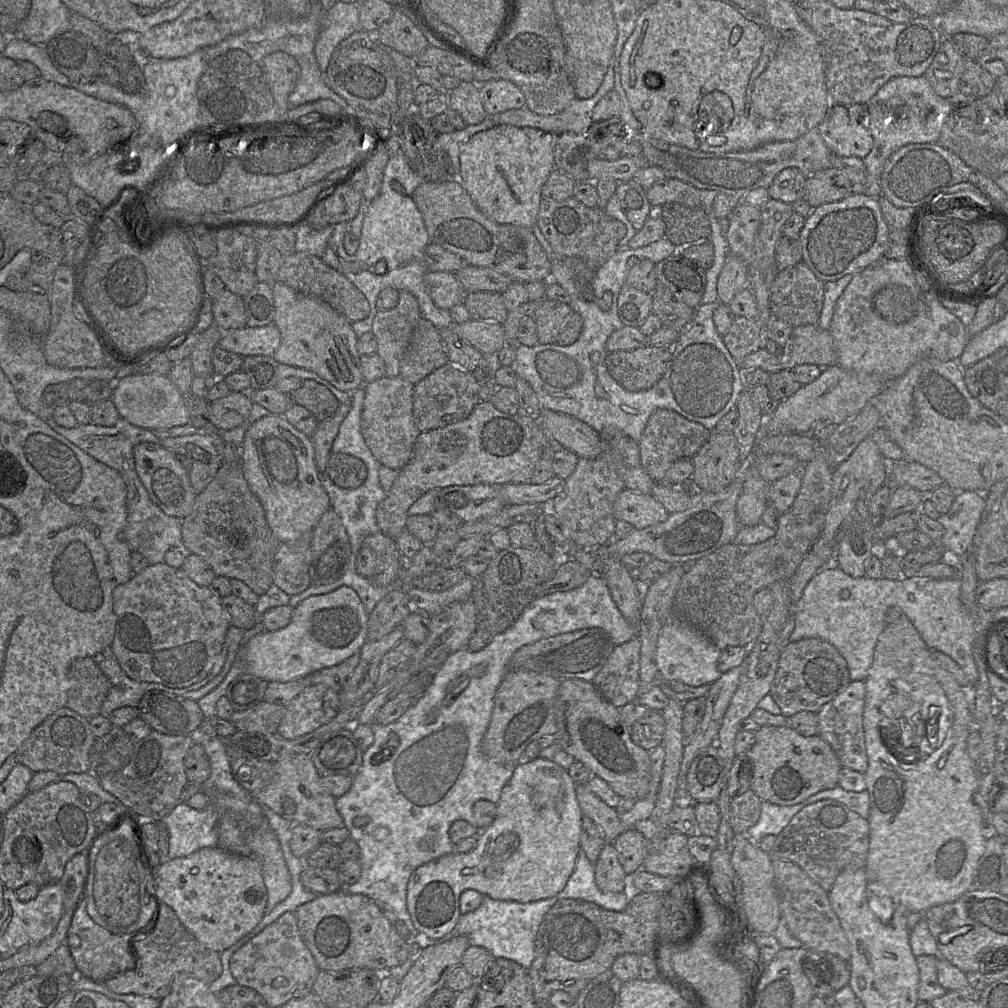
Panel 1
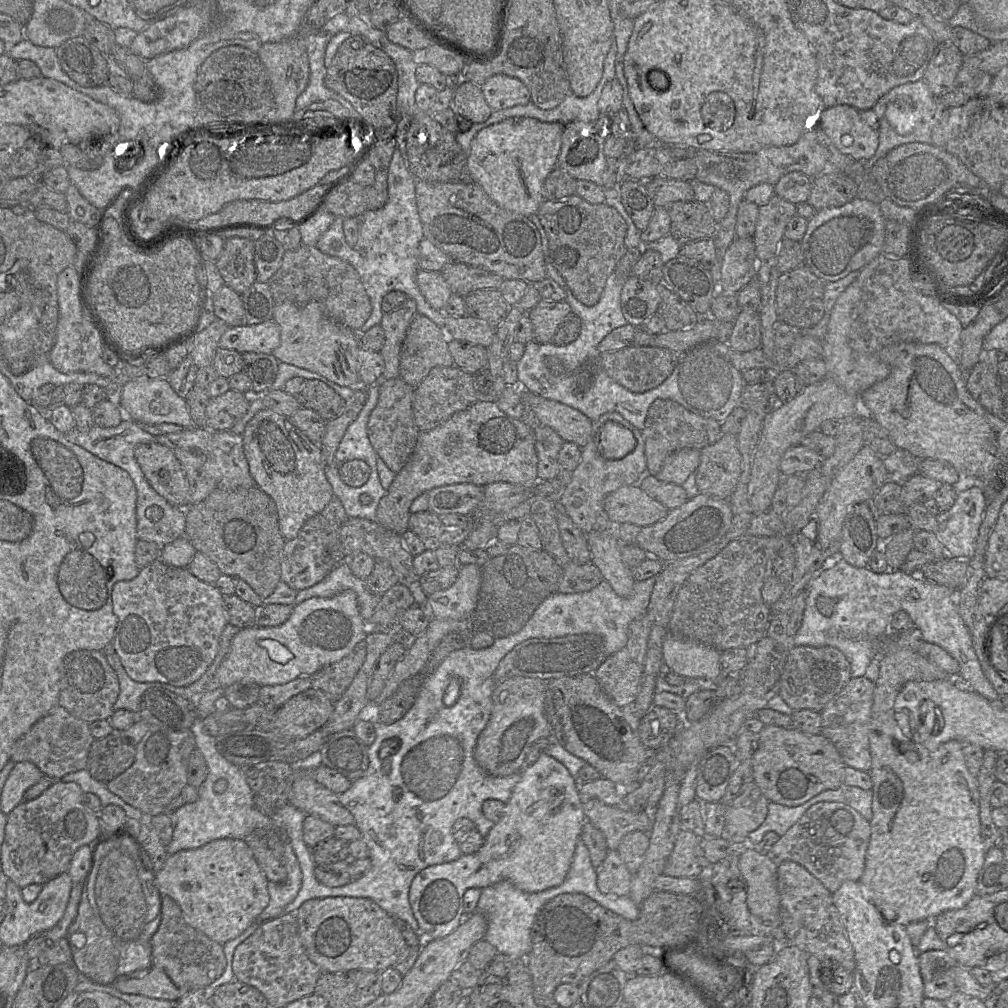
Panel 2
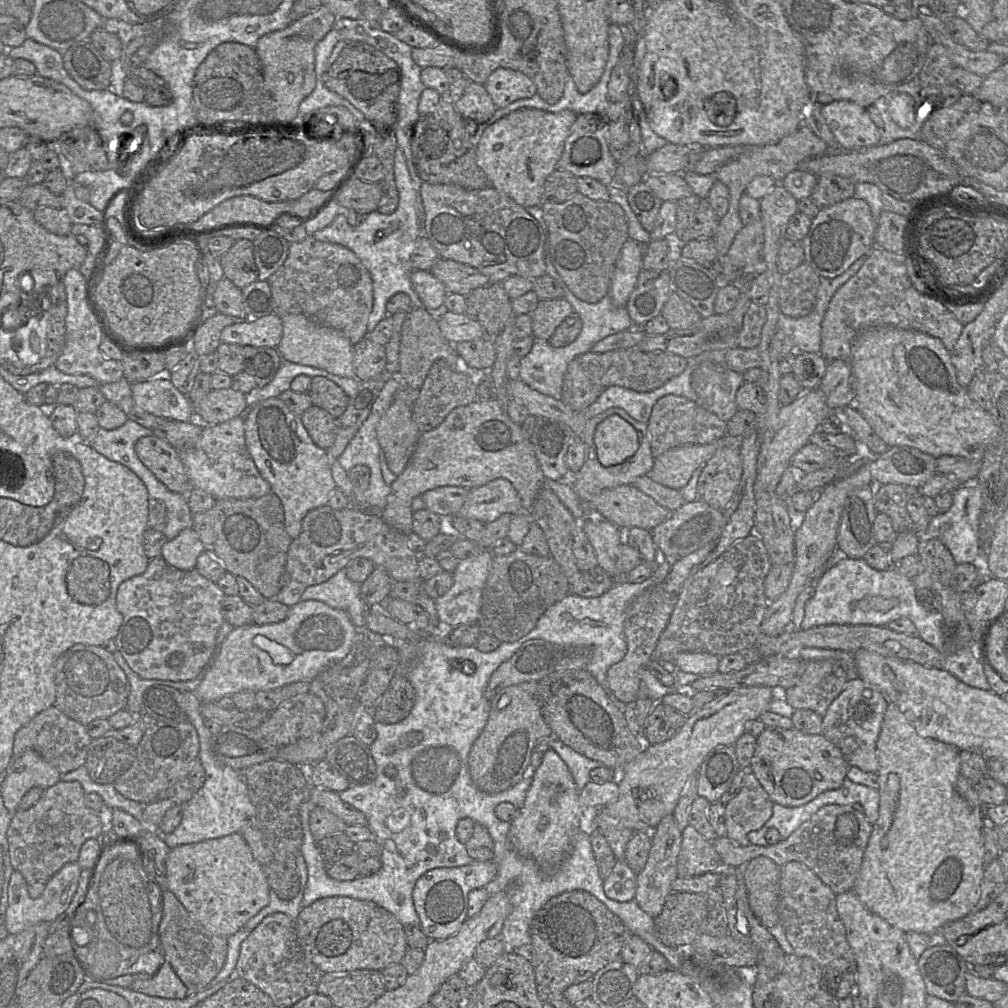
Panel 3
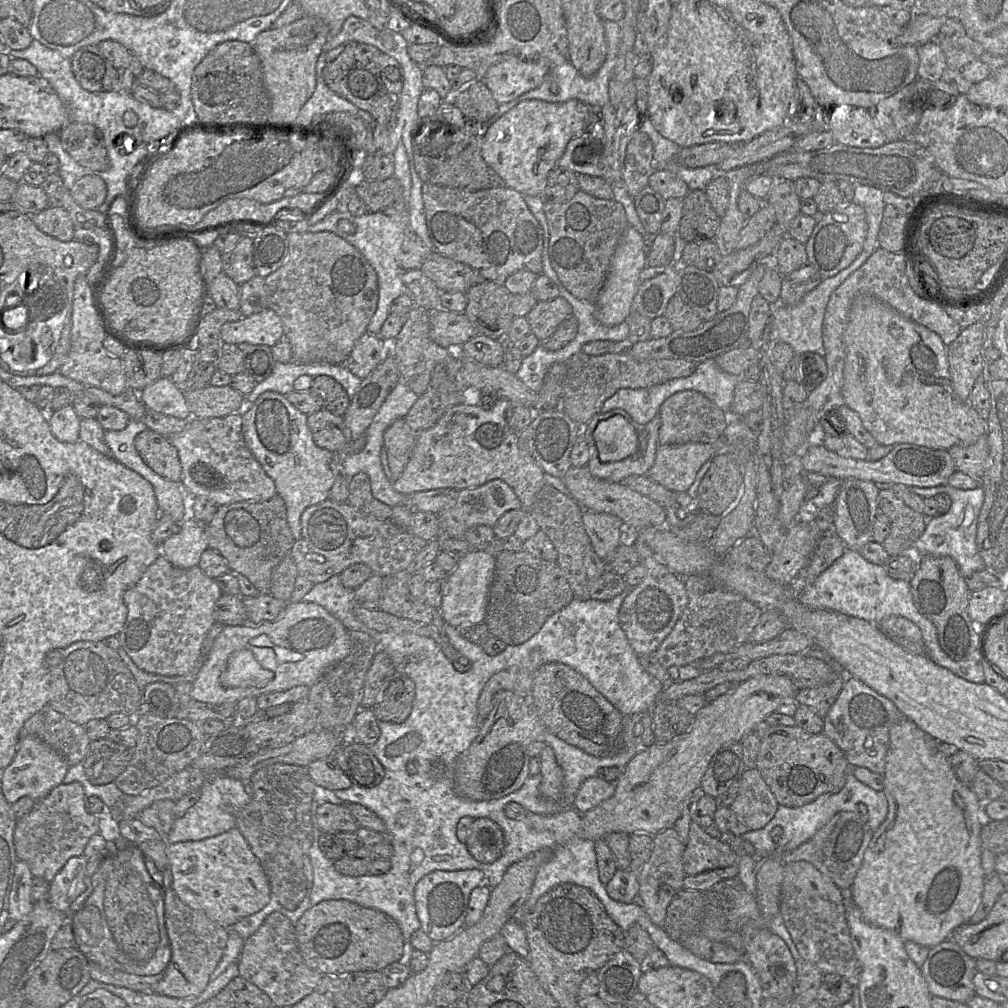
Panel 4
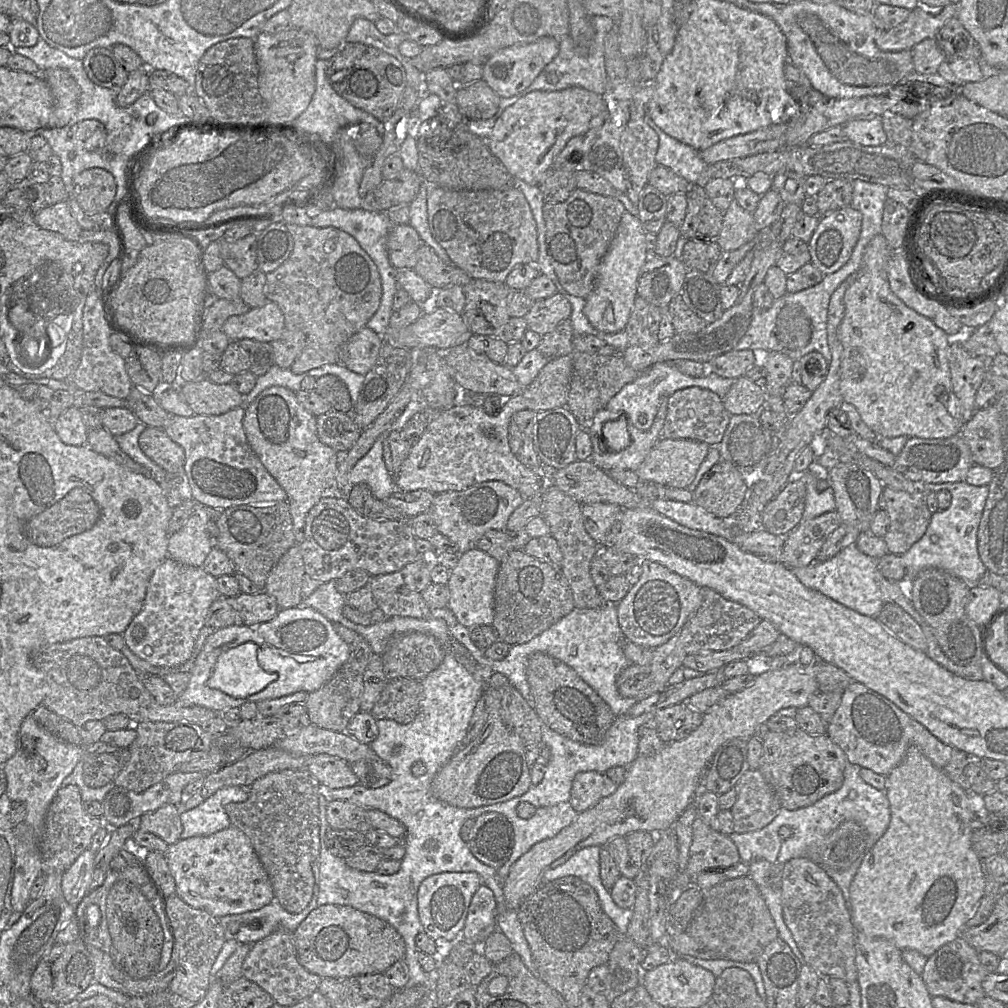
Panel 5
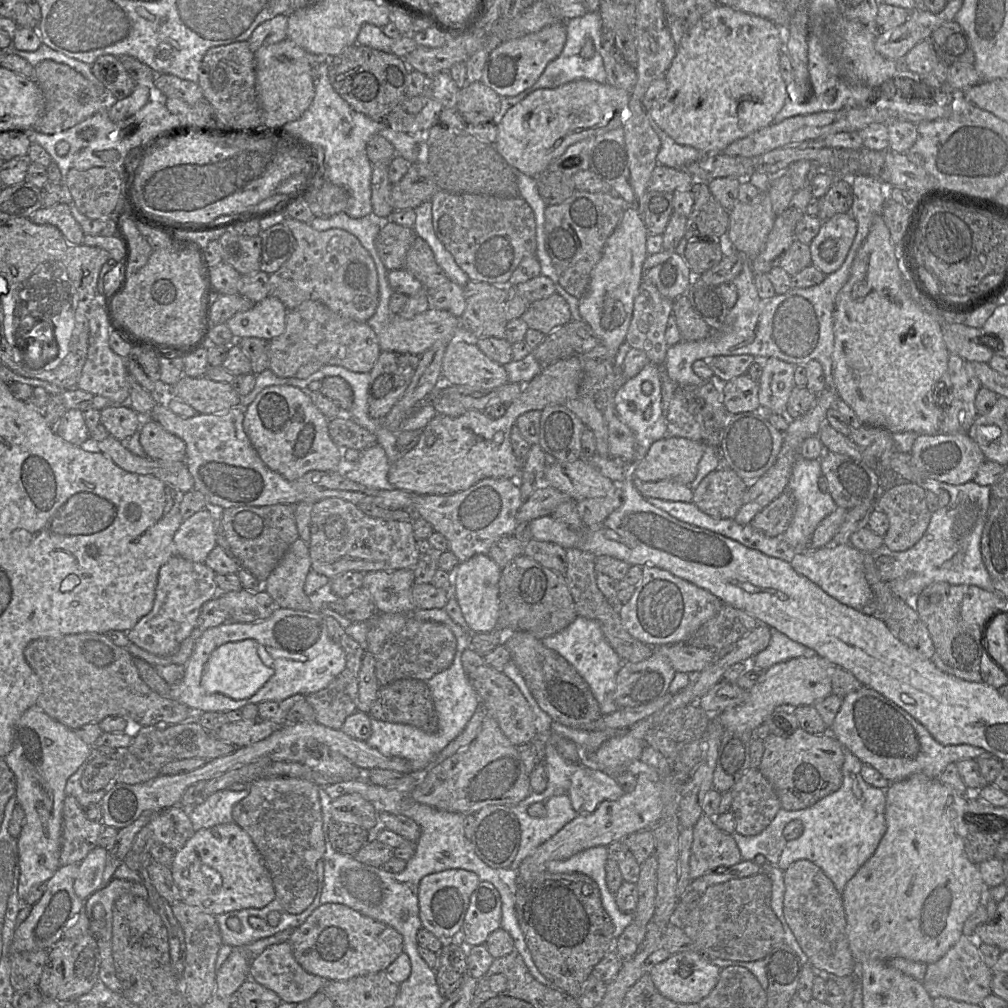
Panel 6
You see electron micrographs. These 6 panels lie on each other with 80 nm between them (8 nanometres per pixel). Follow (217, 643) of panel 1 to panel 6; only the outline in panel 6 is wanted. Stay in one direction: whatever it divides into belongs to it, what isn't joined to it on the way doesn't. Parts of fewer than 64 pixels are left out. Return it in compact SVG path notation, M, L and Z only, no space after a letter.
M179 555L172 556L159 569L152 610L127 632L128 639L157 656L176 653L181 643L197 627L203 604L219 594L215 575L204 563L192 562Z

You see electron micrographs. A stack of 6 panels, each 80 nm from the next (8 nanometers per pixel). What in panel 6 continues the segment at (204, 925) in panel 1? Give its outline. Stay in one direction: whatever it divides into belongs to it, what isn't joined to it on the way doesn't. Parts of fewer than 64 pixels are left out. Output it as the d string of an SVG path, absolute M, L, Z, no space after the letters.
M235 822L203 828L194 833L185 846L175 852L171 872L182 901L202 912L219 915L247 908L263 908L275 899L271 875L251 837Z

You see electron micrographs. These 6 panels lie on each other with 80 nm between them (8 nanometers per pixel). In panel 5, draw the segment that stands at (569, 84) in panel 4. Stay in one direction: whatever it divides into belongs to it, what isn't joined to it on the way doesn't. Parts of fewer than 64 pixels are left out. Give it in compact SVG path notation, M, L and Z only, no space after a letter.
M590 16L595 30L594 38L588 49L575 45L570 35L565 36L560 42L560 48L555 58L545 66L538 77L525 89L529 93L539 91L558 91L565 88L578 86L597 94L606 92L607 72L604 56L604 38L612 30L617 29L615 19L608 16Z

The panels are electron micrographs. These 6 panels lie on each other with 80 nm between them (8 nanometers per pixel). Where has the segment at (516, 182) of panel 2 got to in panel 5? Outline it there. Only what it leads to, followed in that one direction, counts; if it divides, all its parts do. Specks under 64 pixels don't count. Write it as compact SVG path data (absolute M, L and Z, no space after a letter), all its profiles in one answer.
M578 86L558 91L536 90L504 110L486 142L491 153L516 180L539 186L567 142L590 129L599 129L607 118L603 95Z

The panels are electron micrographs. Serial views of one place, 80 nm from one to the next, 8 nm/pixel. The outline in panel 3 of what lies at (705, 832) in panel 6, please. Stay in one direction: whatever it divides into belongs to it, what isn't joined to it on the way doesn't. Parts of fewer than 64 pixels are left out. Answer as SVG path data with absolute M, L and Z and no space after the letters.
M693 826L682 831L681 849L677 857L678 877L694 877L724 867L712 841L705 839Z

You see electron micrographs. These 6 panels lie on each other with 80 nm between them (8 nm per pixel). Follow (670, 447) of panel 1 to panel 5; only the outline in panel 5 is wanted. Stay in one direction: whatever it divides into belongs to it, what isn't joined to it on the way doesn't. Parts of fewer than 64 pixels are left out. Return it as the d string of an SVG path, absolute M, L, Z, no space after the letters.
M688 387L674 392L668 399L668 408L661 438L690 439L718 446L730 421L730 413L723 399L716 393L700 388Z

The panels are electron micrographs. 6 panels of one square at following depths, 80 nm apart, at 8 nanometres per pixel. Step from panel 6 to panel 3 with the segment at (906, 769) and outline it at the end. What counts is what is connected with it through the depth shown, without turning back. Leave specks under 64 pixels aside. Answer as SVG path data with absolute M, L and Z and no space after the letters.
M861 678L849 680L823 716L821 734L841 751L849 766L858 767L864 772L877 773L879 763L876 743L888 704L873 684Z

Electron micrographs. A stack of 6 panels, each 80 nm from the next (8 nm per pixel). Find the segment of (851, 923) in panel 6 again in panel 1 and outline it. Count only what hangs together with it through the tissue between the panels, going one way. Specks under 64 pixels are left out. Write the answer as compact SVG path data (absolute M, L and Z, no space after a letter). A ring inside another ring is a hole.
M902 615L898 621L892 624L887 624L885 629L879 635L874 651L873 662L868 670L865 684L866 698L863 712L863 728L865 735L866 754L868 758L868 767L864 773L864 777L866 783L866 791L869 793L870 798L868 818L869 849L865 867L867 883L870 881L882 884L887 889L889 896L895 903L895 911L903 911L907 913L907 915L908 913L913 912L924 913L926 910L933 906L953 902L968 890L972 889L974 872L977 868L979 859L985 851L987 836L990 833L993 833L990 832L990 829L985 824L980 808L974 802L974 793L977 788L976 762L970 758L967 752L967 738L972 731L977 731L975 730L974 704L971 703L971 694L969 693L969 689L965 689L963 686L961 686L960 683L954 678L954 676L940 665L940 663L933 656L932 650L923 641L918 630L906 615ZM913 673L926 674L937 680L945 691L950 707L954 714L953 723L947 731L942 745L930 755L913 755L912 751L915 750L912 747L906 748L904 745L906 733L905 726L903 726L903 724L900 722L896 722L901 717L906 718L906 711L910 709L912 705L917 704L916 699L913 698L913 682L911 681L914 675ZM893 728L903 728L903 739L898 739L898 744L904 749L902 749L898 744L893 744L893 741L900 736L897 731L893 730Z

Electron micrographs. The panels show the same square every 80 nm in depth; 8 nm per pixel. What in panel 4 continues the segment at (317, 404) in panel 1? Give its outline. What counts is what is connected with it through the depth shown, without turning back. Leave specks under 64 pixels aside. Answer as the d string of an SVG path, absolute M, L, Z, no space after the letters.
M317 376L313 378L309 392L318 401L322 409L334 415L343 416L349 407L350 398L346 390L332 377Z

